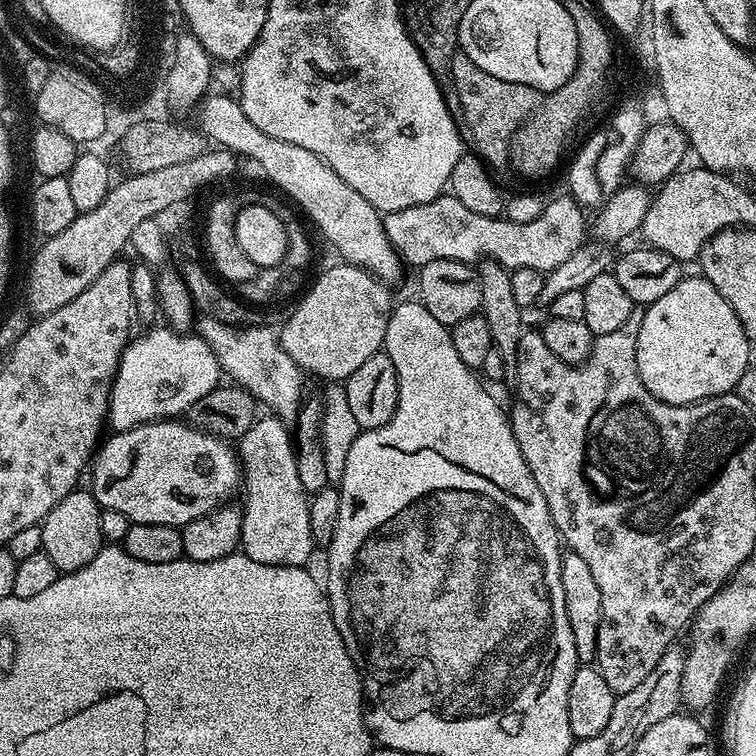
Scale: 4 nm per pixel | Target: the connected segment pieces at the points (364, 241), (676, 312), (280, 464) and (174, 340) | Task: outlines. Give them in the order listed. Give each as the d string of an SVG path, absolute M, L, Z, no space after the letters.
M209 93L196 111L199 131L217 147L225 148L242 158L249 156L257 160L261 170L268 175L269 182L277 184L293 200L293 205L300 204L299 211L320 227L321 234L344 255L341 257L347 263L366 269L377 280L389 286L395 285L402 261L390 238L386 238L381 213L370 206L370 202L366 202L358 190L346 186L346 182L342 182L342 178L338 178L338 174L334 174L334 170L330 170L330 166L318 158L318 154L310 154L310 150L294 146L294 142L282 142L278 138L270 138L270 134L262 134L262 130L258 130L258 126L254 126L254 122L247 118L235 97Z
M703 275L681 278L674 290L662 294L658 302L647 305L643 313L636 351L638 374L654 398L671 404L696 404L699 400L735 393L742 374L750 366L750 341L738 318L734 318L730 302L726 302L726 298L722 298L722 294L718 294L718 290L714 290Z
M267 414L268 416L261 415L257 417L252 423L251 428L246 431L237 441L236 449L237 456L240 459L242 469L242 490L244 495L246 494L246 500L242 503L242 534L240 535L240 545L243 555L254 559L254 562L260 562L263 565L280 565L290 566L291 568L305 567L309 562L308 560L312 556L312 552L316 550L316 545L313 542L312 535L310 534L310 514L309 514L309 495L305 488L302 486L302 482L299 481L298 464L295 452L295 443L291 436L289 427L285 424L285 421L274 414Z
M153 326L140 336L129 339L128 345L124 347L108 403L107 423L113 433L137 428L140 424L149 424L151 420L179 417L221 383L222 371L218 358L200 335L189 334L184 330L177 331L171 326L160 327Z

